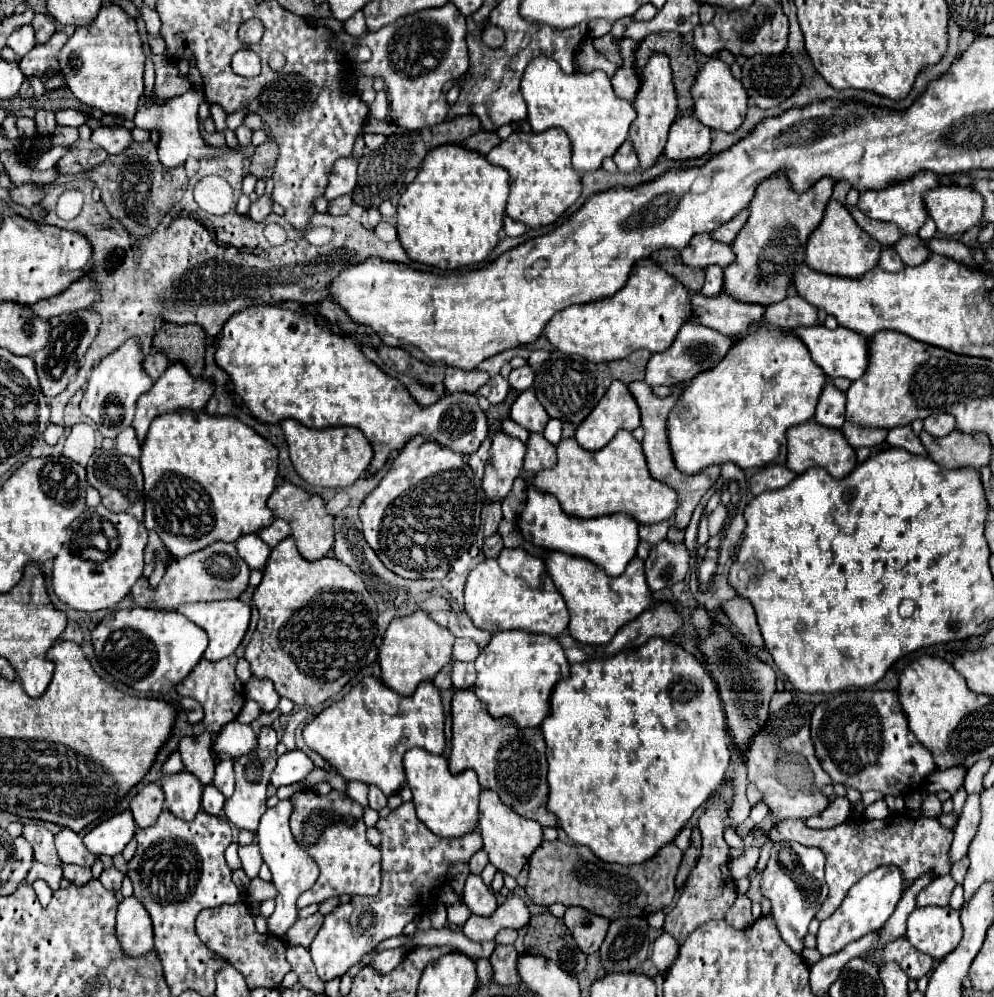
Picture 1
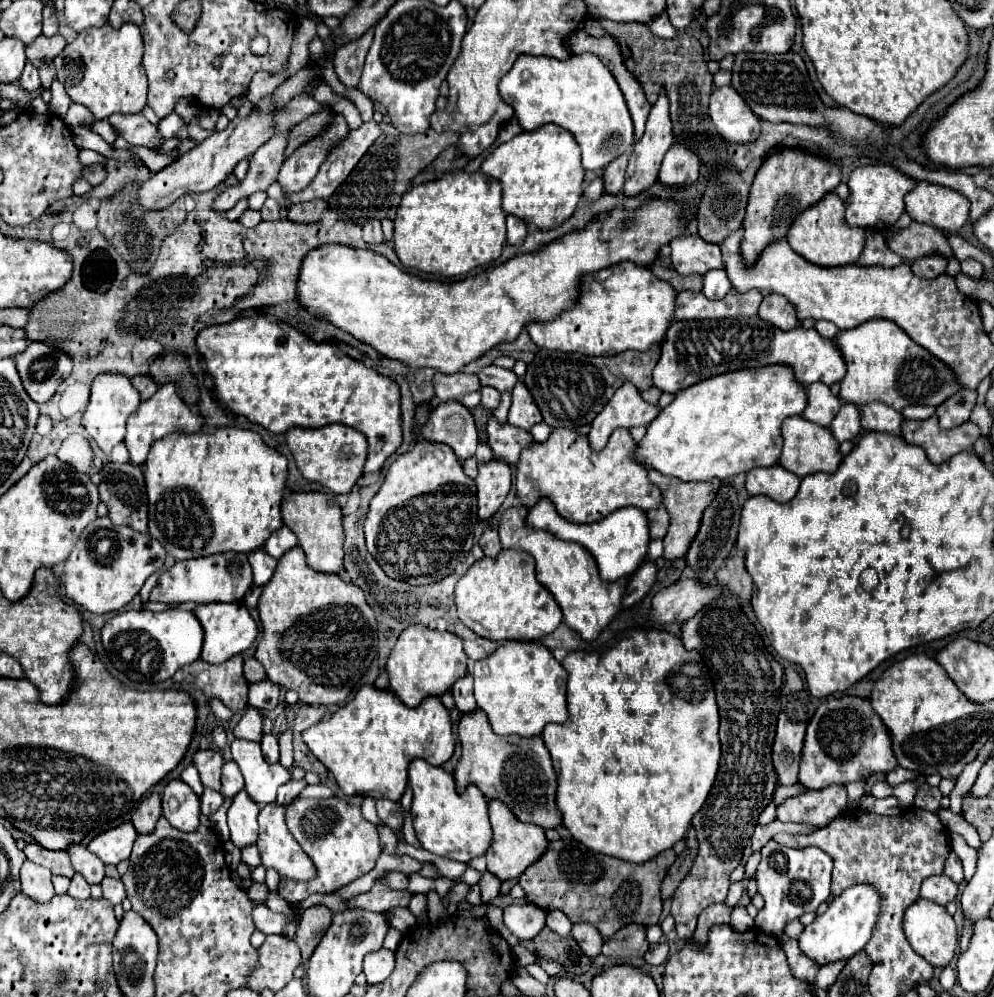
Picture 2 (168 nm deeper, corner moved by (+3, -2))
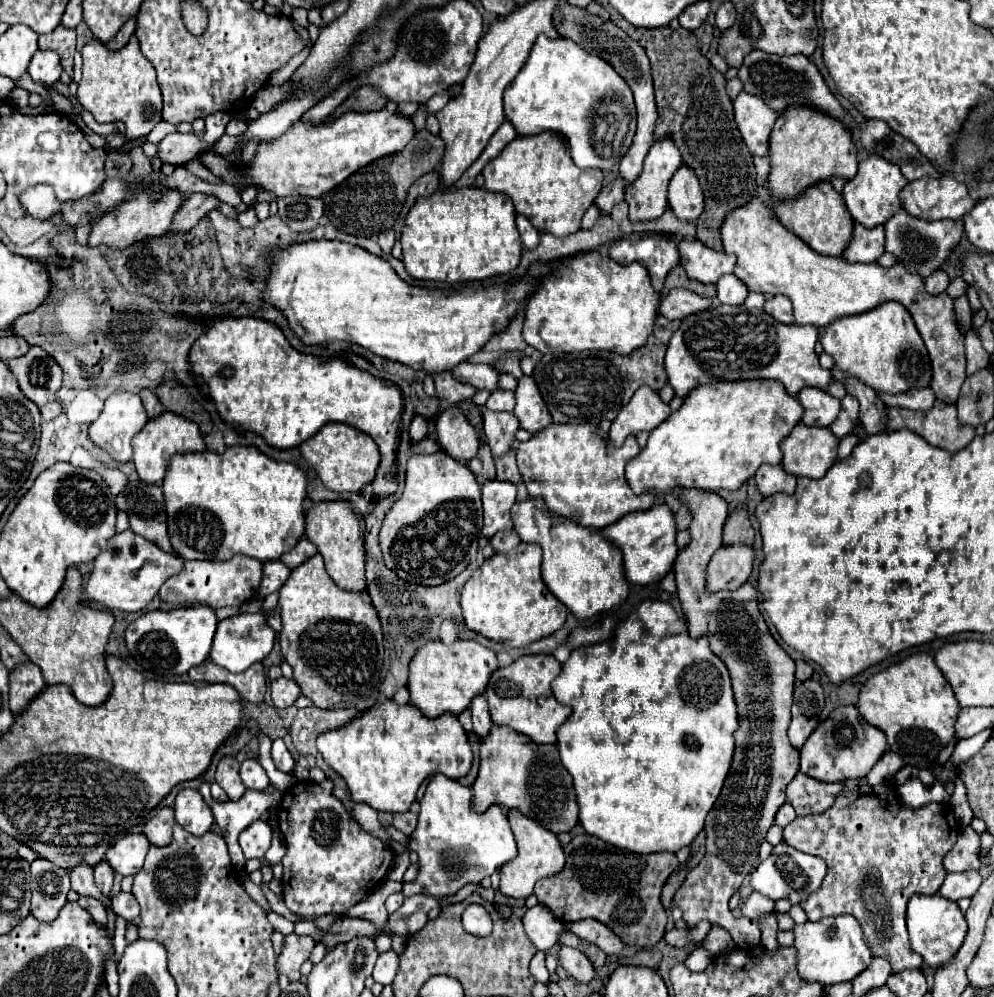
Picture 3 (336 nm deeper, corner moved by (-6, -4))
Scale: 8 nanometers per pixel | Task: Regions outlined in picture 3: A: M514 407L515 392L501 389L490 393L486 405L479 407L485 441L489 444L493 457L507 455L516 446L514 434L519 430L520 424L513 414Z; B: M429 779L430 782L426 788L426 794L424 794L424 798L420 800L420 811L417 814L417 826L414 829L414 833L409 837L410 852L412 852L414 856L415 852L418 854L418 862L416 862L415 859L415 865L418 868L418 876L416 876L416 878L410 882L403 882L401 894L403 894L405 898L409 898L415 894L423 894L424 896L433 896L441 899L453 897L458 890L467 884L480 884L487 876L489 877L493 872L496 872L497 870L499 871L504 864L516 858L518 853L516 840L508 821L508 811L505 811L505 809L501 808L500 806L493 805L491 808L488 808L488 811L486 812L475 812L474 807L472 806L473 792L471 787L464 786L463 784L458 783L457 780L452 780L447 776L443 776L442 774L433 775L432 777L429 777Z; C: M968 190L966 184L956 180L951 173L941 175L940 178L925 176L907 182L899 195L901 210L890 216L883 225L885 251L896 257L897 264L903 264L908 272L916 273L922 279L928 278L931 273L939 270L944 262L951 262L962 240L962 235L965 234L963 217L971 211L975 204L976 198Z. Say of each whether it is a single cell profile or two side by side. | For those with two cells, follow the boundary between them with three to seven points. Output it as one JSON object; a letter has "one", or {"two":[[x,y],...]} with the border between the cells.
{"A":{"two":[[484,406],[492,410],[512,412]]},"B":"one","C":{"two":[[901,209],[903,208],[912,215],[923,219],[962,219]]}}

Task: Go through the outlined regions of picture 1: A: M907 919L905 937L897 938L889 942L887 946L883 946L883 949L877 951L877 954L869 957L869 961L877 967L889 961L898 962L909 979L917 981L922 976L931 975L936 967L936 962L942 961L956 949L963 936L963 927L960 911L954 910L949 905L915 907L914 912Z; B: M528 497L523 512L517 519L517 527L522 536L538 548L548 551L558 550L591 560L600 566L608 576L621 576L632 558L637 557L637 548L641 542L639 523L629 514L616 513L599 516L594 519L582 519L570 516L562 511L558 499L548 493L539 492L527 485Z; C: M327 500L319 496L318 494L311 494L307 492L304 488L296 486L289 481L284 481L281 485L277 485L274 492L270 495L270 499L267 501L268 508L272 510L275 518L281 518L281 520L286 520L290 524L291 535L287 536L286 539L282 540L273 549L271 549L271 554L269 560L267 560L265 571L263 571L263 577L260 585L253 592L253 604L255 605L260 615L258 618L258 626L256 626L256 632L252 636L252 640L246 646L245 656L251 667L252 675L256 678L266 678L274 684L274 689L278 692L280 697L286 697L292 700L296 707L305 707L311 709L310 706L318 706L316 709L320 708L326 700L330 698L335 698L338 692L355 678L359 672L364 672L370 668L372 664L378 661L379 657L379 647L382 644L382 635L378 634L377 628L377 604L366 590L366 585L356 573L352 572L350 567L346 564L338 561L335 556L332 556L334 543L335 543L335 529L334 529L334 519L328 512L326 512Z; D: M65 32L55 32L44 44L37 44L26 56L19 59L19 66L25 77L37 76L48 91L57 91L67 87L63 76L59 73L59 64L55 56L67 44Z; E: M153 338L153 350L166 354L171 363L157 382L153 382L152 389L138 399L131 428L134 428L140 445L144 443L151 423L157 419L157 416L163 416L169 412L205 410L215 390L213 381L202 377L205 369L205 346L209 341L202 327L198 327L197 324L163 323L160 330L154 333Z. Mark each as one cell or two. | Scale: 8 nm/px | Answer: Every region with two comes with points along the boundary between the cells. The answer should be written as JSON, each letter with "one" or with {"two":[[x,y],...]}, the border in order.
{"A":{"two":[[905,936],[906,940],[916,949],[929,955],[936,961]]},"B":"one","C":{"two":[[291,535],[297,550],[306,559],[315,560],[329,554],[331,555]]},"D":"one","E":{"two":[[171,363],[180,361],[190,374],[201,377]]}}

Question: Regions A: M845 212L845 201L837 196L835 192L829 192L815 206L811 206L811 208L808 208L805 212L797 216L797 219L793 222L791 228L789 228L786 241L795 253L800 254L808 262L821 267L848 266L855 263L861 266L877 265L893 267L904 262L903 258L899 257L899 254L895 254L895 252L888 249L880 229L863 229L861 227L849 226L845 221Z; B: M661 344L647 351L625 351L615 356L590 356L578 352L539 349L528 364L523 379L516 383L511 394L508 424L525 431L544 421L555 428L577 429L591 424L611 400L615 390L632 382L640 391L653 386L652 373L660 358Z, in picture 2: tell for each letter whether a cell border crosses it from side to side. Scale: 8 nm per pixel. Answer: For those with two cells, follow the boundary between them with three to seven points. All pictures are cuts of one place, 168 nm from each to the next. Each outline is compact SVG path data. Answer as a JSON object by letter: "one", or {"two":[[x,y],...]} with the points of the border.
{"A":{"two":[[866,229],[864,246],[856,259],[856,263]]},"B":{"two":[[521,380],[531,395],[543,420]]}}

